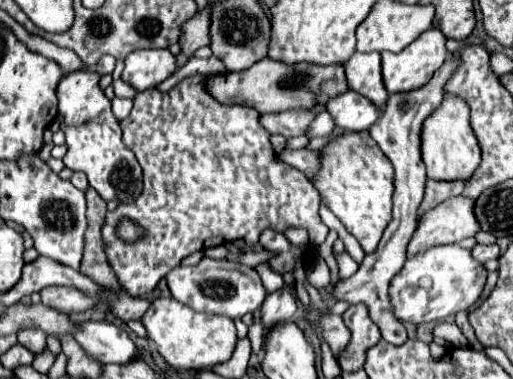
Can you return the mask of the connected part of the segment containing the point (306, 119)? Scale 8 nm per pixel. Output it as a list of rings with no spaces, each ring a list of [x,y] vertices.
[[[295,109],[295,111],[283,111],[283,113],[269,113],[261,117],[261,125],[269,133],[281,133],[287,139],[305,135],[309,131],[309,125],[313,123],[317,115],[305,109]]]

